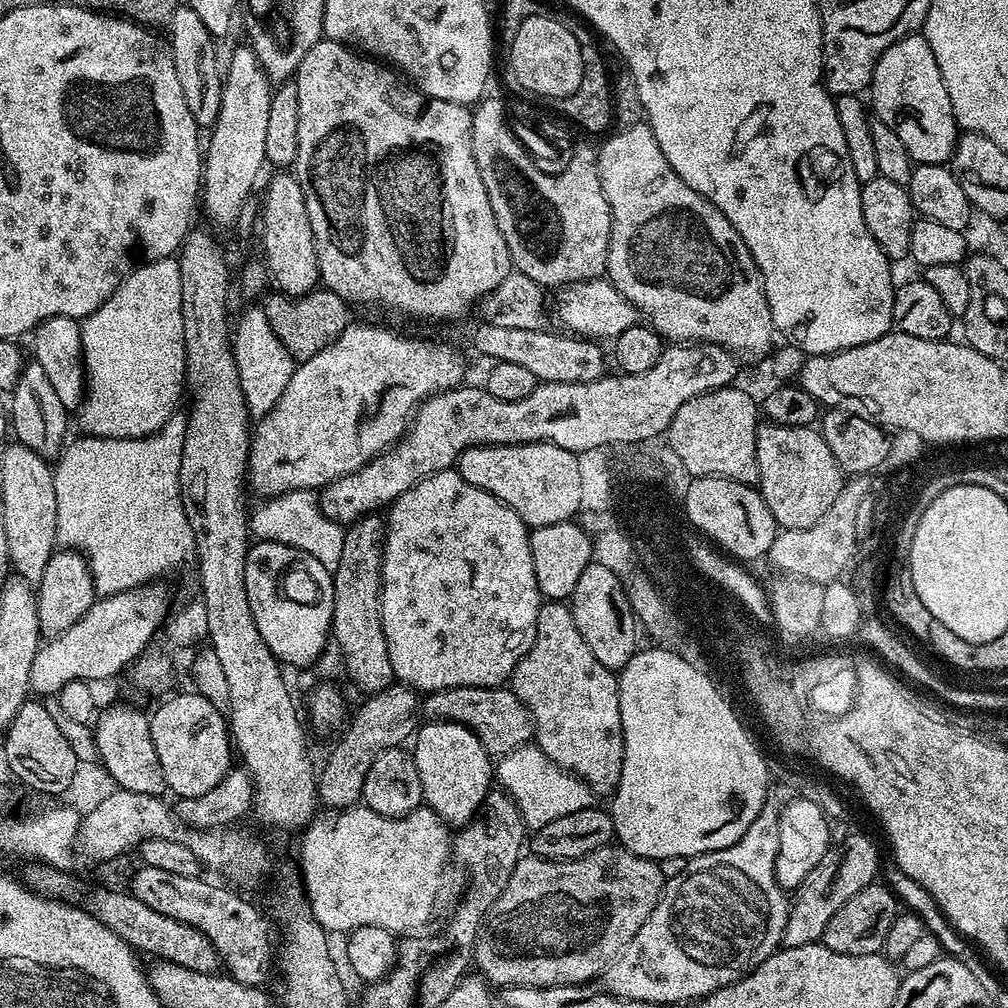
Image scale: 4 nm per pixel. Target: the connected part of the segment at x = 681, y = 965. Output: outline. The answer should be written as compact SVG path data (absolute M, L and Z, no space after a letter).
M766 802L762 806L760 816L748 827L746 834L742 834L742 838L738 838L738 842L734 842L734 846L723 848L717 852L705 852L704 855L698 856L687 861L688 864L676 877L669 879L664 885L664 890L656 908L650 914L650 918L646 922L642 922L642 930L638 930L638 934L634 934L634 938L623 952L611 961L605 967L602 973L603 987L607 989L611 995L619 996L621 1000L641 1000L642 1002L650 1002L653 1006L660 1004L680 1004L683 1000L695 1002L702 996L710 995L714 990L725 988L728 984L732 984L735 980L741 980L743 976L748 975L764 961L767 956L772 955L781 947L784 938L784 927L786 926L786 918L790 907L789 897L783 888L780 888L775 878L775 858L779 848L779 816L781 809L772 805L772 802Z

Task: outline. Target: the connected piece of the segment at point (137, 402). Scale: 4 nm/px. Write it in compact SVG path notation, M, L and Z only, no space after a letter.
M169 258L166 260L149 260L133 267L132 273L118 285L114 294L94 310L94 314L85 316L80 325L80 337L84 347L84 371L86 373L86 397L79 409L80 424L83 431L89 436L105 436L106 438L134 438L140 436L150 436L154 432L159 432L177 411L176 403L186 392L186 377L184 374L184 323L182 322L182 282L180 281L179 259Z

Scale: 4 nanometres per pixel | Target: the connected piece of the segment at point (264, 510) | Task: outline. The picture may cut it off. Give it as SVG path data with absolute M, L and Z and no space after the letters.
M311 491L284 492L281 496L265 499L257 512L250 516L250 532L257 541L273 540L286 546L300 548L306 554L318 558L328 572L338 570L338 558L342 554L344 528L335 520L320 512L317 497Z

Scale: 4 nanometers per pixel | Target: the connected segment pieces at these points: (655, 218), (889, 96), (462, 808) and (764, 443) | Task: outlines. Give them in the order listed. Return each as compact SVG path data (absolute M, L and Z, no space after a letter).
M647 123L629 124L616 131L620 132L614 133L615 131L613 131L607 137L609 140L604 145L599 145L596 157L602 190L606 194L606 202L610 206L610 214L612 215L612 233L608 243L607 279L632 303L632 307L636 309L637 313L665 341L717 344L733 354L749 352L754 358L767 356L773 347L772 335L774 335L770 306L766 302L764 283L760 277L758 266L754 262L746 242L738 234L738 230L734 230L734 226L730 226L726 214L722 214L722 210L718 210L718 206L714 206L709 200L702 198L694 190L690 190L690 186L686 186L686 182L682 182L682 178L678 178L678 174L674 174L670 162L666 162L666 154L662 154L662 146L658 146L658 138L654 138L654 134Z
M923 35L904 36L884 51L874 66L871 92L870 108L875 119L886 122L886 126L898 134L902 146L906 146L916 164L948 164L951 161L958 125L950 106L950 94L946 94L946 82L942 82L942 70L938 70L934 50L930 50Z
M424 722L414 733L415 744L416 749L411 749L410 755L418 770L418 778L424 795L423 803L434 809L445 825L463 826L469 823L483 809L484 799L487 798L494 784L494 764L480 739L469 728L464 728L460 724Z
M771 422L761 423L756 429L756 457L760 471L759 490L764 495L766 506L770 506L770 514L774 514L781 529L812 528L814 522L818 522L818 518L822 518L822 514L830 510L846 479L838 462L834 462L834 454L830 454L830 446L826 446L824 435L812 426L795 428Z

